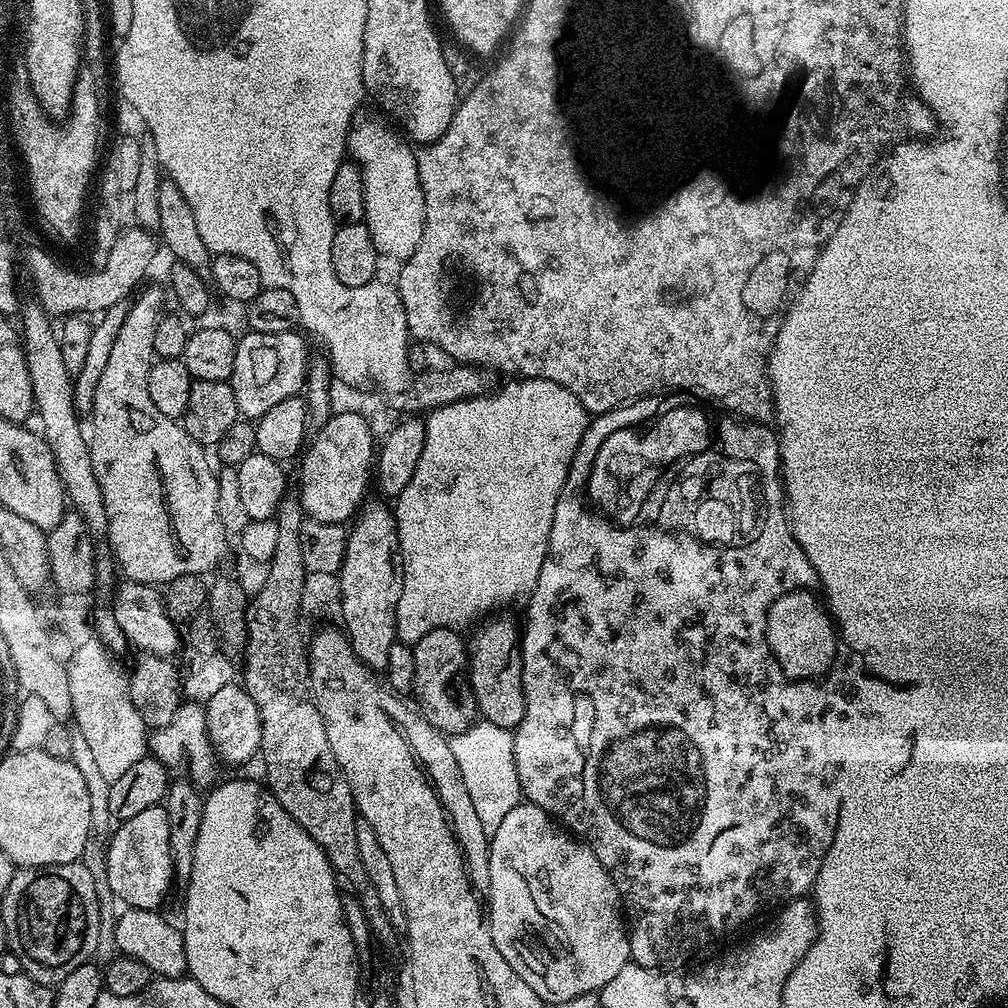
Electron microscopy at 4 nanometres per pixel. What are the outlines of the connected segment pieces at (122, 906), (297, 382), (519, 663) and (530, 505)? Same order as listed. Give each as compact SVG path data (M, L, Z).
M73 729L71 741L73 743L73 749L71 750L71 762L78 767L78 772L82 778L86 781L87 793L90 797L90 810L91 810L91 828L92 837L84 847L84 852L81 856L81 863L83 863L90 876L94 879L95 894L98 897L98 910L99 910L99 934L98 934L98 946L94 950L93 965L98 965L99 969L105 969L110 962L116 960L118 955L117 949L117 920L125 913L127 905L122 900L116 899L109 886L109 874L107 870L107 855L102 849L102 844L96 840L98 836L107 837L112 828L112 819L109 814L108 808L108 795L110 794L110 784L106 782L106 778L103 777L99 771L99 767L95 764L95 759L92 757L90 746L87 745L86 738L83 737L80 731Z
M248 330L245 333L236 342L230 383L241 417L255 422L262 414L266 414L266 410L270 410L270 406L278 406L278 402L286 398L301 395L308 374L310 355L308 356L308 348L299 336L299 331L262 334Z
M485 619L476 637L470 640L470 655L468 658L468 679L479 715L483 719L494 722L494 726L515 730L522 722L524 713L524 654L522 651L522 632L512 620Z
M512 378L505 388L497 387L487 394L473 400L459 400L441 408L431 409L424 420L426 442L422 450L422 458L418 458L418 466L414 470L414 478L406 482L406 490L395 497L394 515L398 542L400 543L400 561L404 571L404 589L402 598L398 598L396 607L396 639L401 644L417 644L422 634L430 634L430 630L439 628L463 629L476 616L483 617L488 611L498 608L518 597L529 595L537 584L538 574L542 570L542 562L548 553L550 542L550 526L554 522L554 506L558 506L559 492L566 482L567 471L570 470L582 434L586 430L590 413L584 409L582 402L570 390L558 386L558 382L550 382L542 378Z

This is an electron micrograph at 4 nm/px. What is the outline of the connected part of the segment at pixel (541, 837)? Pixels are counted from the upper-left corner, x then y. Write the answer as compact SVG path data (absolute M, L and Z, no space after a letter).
M527 802L516 804L514 810L510 810L510 814L506 814L505 820L499 824L498 830L490 838L487 888L486 915L488 925L492 927L494 946L498 946L498 954L502 954L502 958L506 958L506 962L510 962L514 974L518 974L518 978L522 978L522 982L526 982L526 986L530 986L530 990L534 990L534 994L538 994L538 998L542 998L545 1005L553 1006L566 999L576 998L578 995L590 994L591 992L599 993L600 989L606 986L606 982L610 982L610 978L618 975L618 970L622 970L622 966L630 963L632 951L628 941L626 920L622 915L620 895L610 878L610 874L604 869L602 862L598 862L596 852L591 846L561 827L557 821L549 816L546 810L542 810L536 804Z

